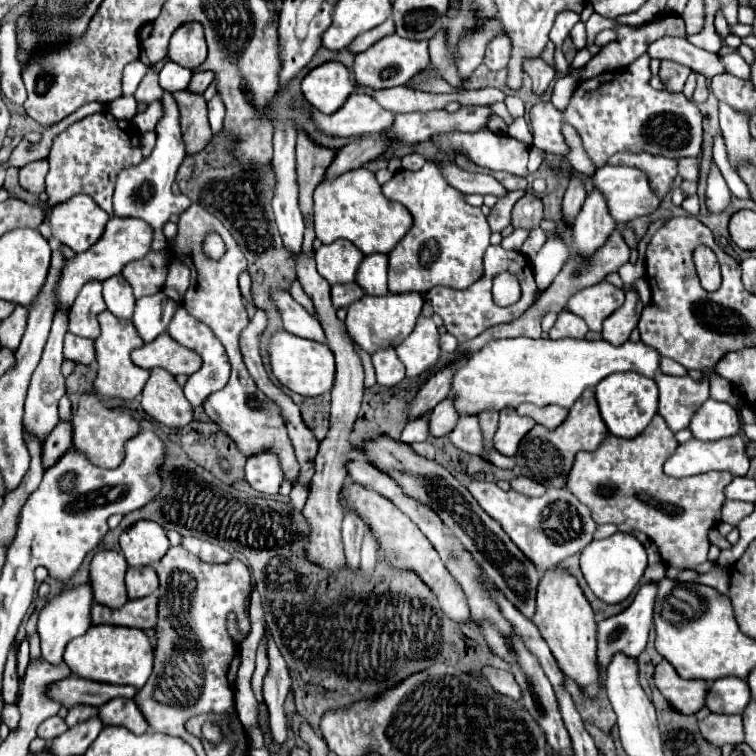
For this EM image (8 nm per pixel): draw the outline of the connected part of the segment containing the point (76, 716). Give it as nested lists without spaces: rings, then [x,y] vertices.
[[[76,704],[68,710],[68,716],[66,716],[66,724],[68,726],[76,726],[78,722],[84,722],[84,720],[90,720],[98,716],[98,708],[92,708],[92,706],[86,706],[86,704]]]

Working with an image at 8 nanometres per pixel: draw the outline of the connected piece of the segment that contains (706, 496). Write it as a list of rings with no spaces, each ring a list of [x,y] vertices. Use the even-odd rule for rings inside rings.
[[[656,414],[648,428],[636,438],[628,440],[608,434],[608,438],[602,440],[596,450],[578,452],[572,464],[572,472],[568,474],[566,488],[590,508],[596,524],[616,524],[620,532],[640,530],[656,544],[666,566],[694,568],[708,560],[708,532],[716,522],[720,522],[720,508],[726,500],[724,488],[732,482],[734,476],[730,472],[706,472],[684,480],[672,480],[664,474],[662,464],[676,450],[676,446],[678,442],[674,438],[674,432],[666,426],[664,418]]]

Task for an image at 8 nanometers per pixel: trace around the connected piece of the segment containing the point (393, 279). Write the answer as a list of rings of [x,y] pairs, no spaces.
[[[426,162],[422,170],[410,172],[400,170],[394,174],[390,182],[382,186],[382,192],[388,200],[400,202],[410,214],[412,214],[412,228],[408,234],[396,244],[396,248],[388,254],[388,290],[392,294],[404,294],[404,292],[418,292],[426,294],[434,286],[446,286],[454,290],[464,290],[472,286],[480,276],[484,274],[482,258],[486,248],[490,246],[490,226],[486,222],[486,216],[480,208],[474,208],[470,204],[464,204],[464,194],[460,194],[456,188],[452,188],[444,176],[440,174],[440,168],[432,162]]]

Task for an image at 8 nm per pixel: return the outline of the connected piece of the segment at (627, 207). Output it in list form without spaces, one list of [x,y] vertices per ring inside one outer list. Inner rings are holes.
[[[606,164],[604,168],[596,170],[594,186],[606,196],[610,214],[618,224],[620,222],[622,224],[630,222],[630,220],[634,220],[638,216],[650,216],[662,202],[662,198],[654,192],[648,174],[634,168],[634,166],[610,166],[610,164]]]

